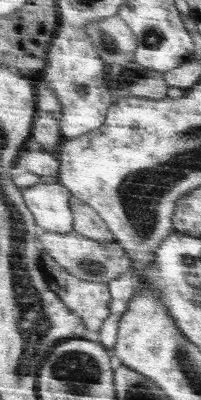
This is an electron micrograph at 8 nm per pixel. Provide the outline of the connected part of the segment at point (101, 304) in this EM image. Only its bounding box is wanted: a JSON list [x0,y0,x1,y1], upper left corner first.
[40,250,112,337]

